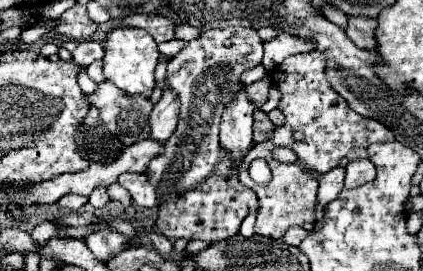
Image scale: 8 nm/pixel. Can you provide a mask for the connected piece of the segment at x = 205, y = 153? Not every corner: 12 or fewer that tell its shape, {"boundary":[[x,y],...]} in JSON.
{"boundary":[[250,27],[210,29],[168,63],[180,123],[150,161],[158,201],[216,167],[220,113],[262,61]]}

